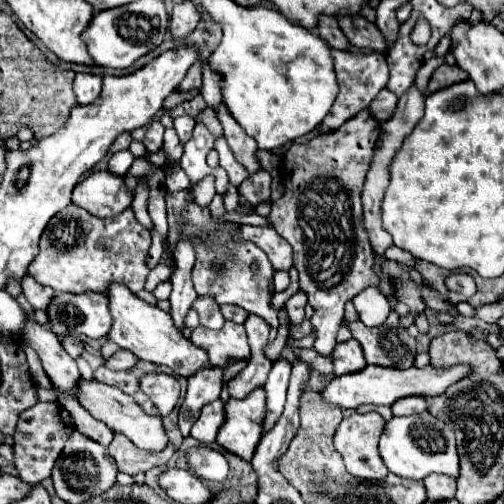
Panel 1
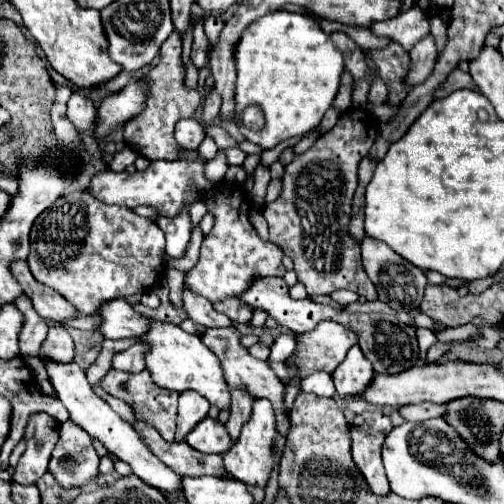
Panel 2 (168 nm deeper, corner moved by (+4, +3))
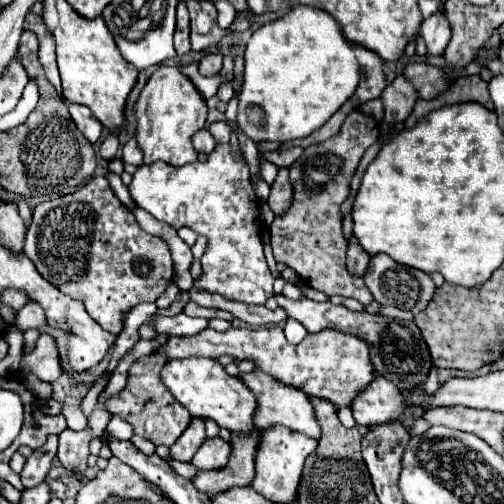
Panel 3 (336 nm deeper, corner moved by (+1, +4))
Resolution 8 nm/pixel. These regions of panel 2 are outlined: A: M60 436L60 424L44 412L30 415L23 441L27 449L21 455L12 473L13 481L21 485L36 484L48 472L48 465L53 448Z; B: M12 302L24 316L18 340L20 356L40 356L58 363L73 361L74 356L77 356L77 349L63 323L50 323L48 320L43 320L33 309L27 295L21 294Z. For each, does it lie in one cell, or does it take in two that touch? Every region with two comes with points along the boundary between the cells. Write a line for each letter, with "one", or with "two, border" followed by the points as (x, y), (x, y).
A: one
B: two, border (51, 323), (38, 350), (39, 355)

